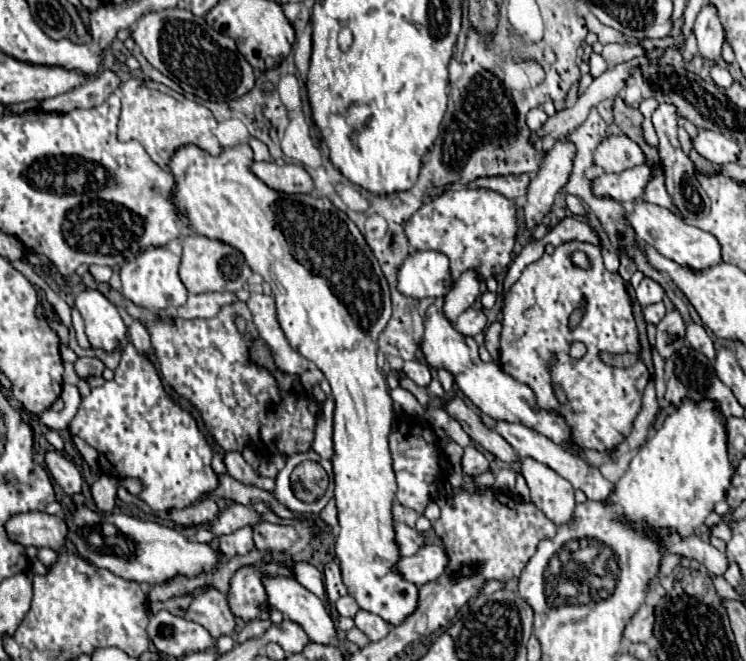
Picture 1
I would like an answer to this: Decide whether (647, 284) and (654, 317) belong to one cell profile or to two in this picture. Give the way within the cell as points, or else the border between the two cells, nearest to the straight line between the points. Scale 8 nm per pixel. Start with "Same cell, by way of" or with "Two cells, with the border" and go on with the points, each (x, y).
Two cells, with the border (643, 308), (647, 307), (648, 305), (653, 305), (654, 303), (662, 302)

